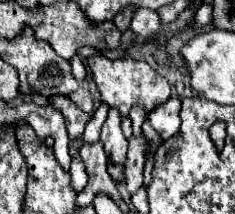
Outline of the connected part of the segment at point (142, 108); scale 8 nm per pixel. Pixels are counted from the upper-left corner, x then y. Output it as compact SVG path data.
M90 57L88 67L92 71L94 83L100 91L100 97L106 105L120 111L122 117L128 117L132 121L134 135L142 133L142 123L148 119L148 115L162 103L170 99L170 85L168 81L156 73L148 63L136 61L132 57L122 59L108 59L108 57Z

